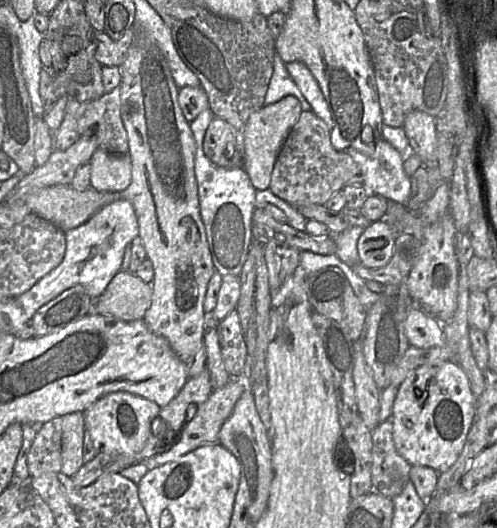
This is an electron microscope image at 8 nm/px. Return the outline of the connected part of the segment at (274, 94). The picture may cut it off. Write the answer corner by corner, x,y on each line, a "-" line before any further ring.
278,54
274,57
274,70
264,99
264,106
273,104
283,97
295,96
303,111
313,111
298,86
289,75
285,63

